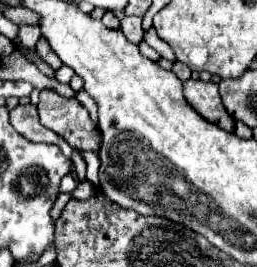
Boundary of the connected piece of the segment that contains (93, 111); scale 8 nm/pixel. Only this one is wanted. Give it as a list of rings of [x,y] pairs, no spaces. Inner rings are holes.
[[[81,89],[80,91],[76,92],[75,98],[86,109],[88,109],[88,112],[90,114],[91,119],[95,122],[95,124],[98,125],[98,110],[97,110],[97,104],[93,100],[93,98],[91,98],[91,96],[89,96],[89,94],[87,94],[87,92],[85,92],[84,89]]]

